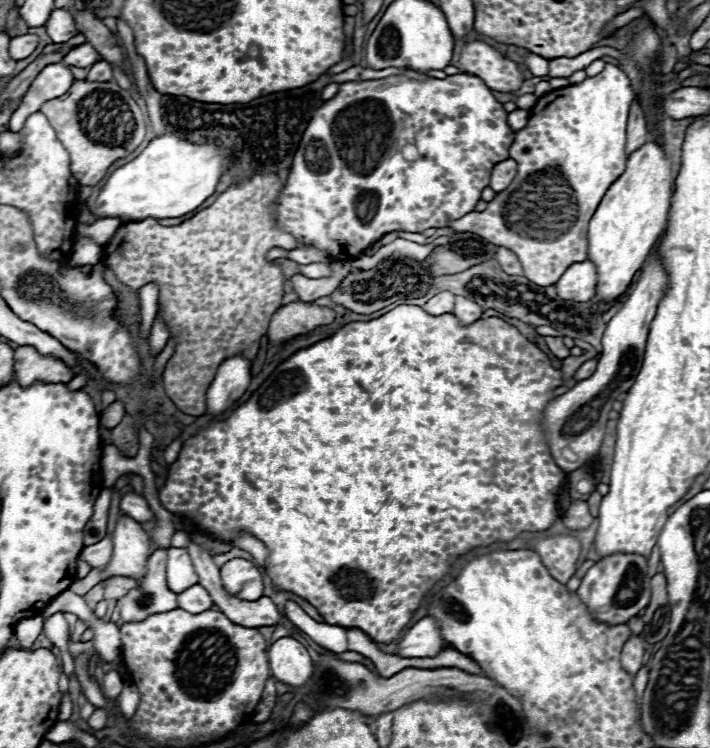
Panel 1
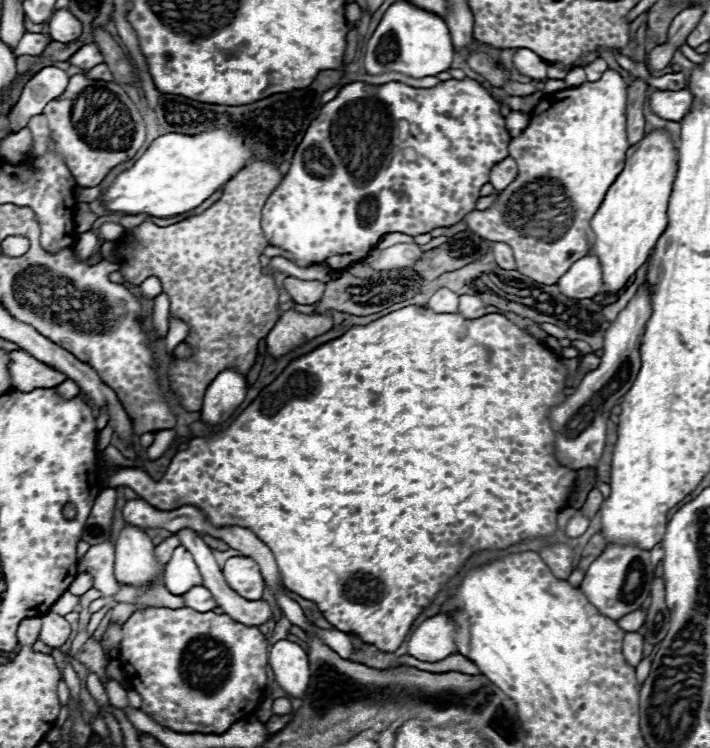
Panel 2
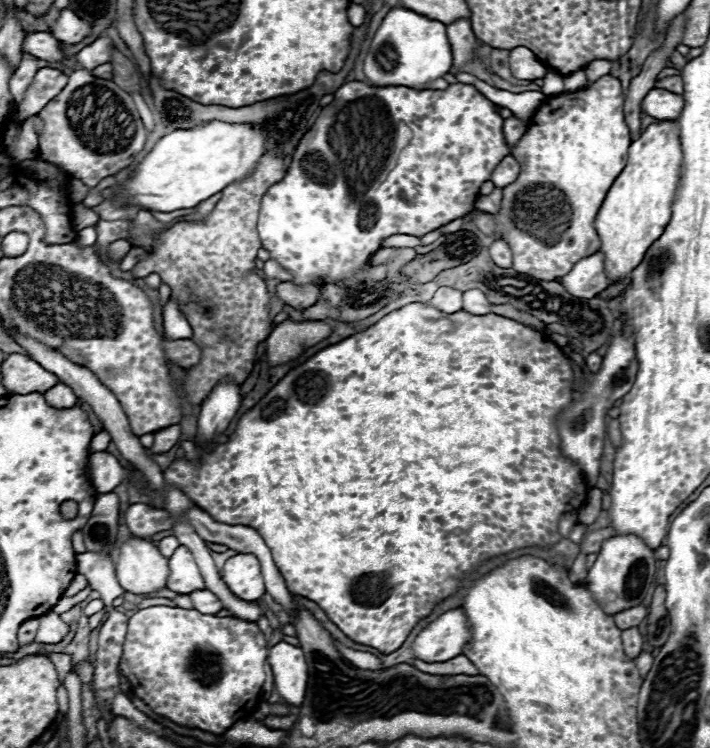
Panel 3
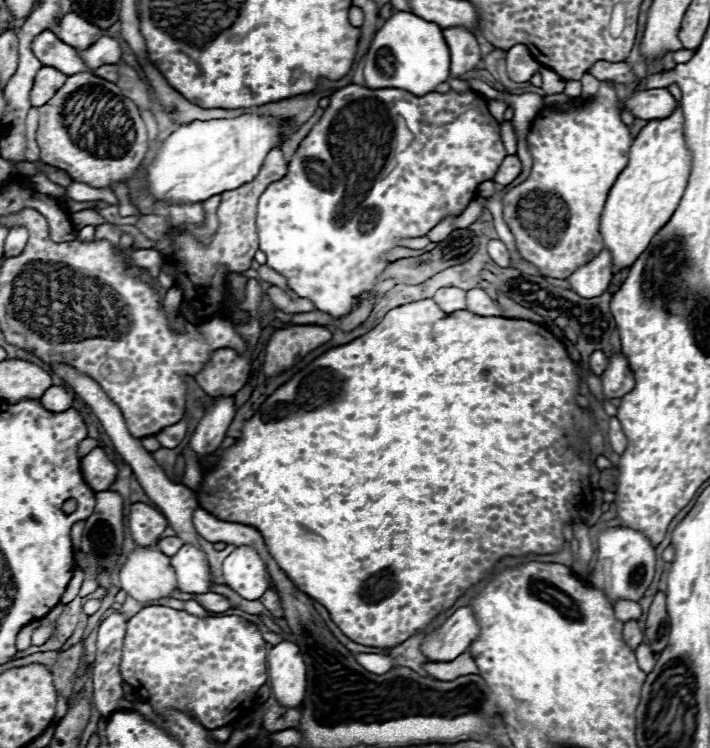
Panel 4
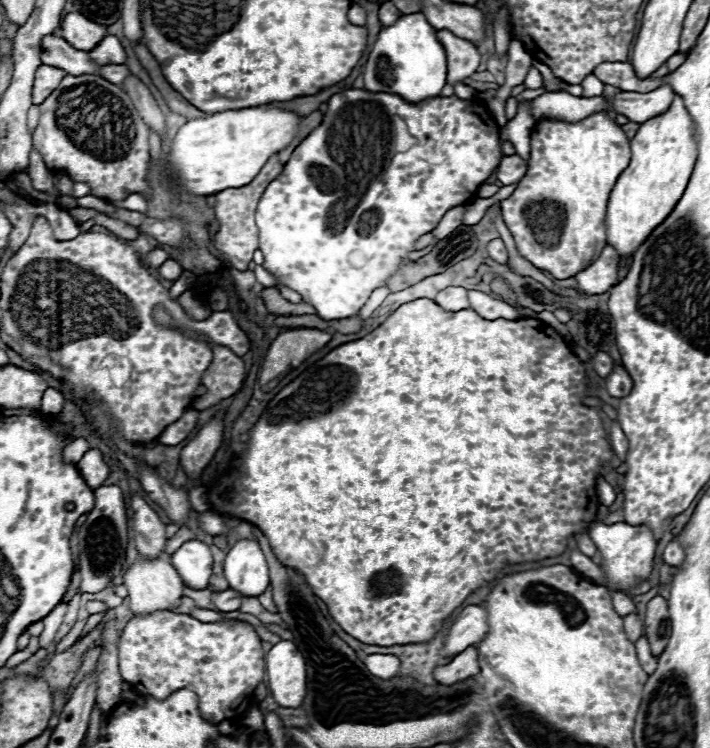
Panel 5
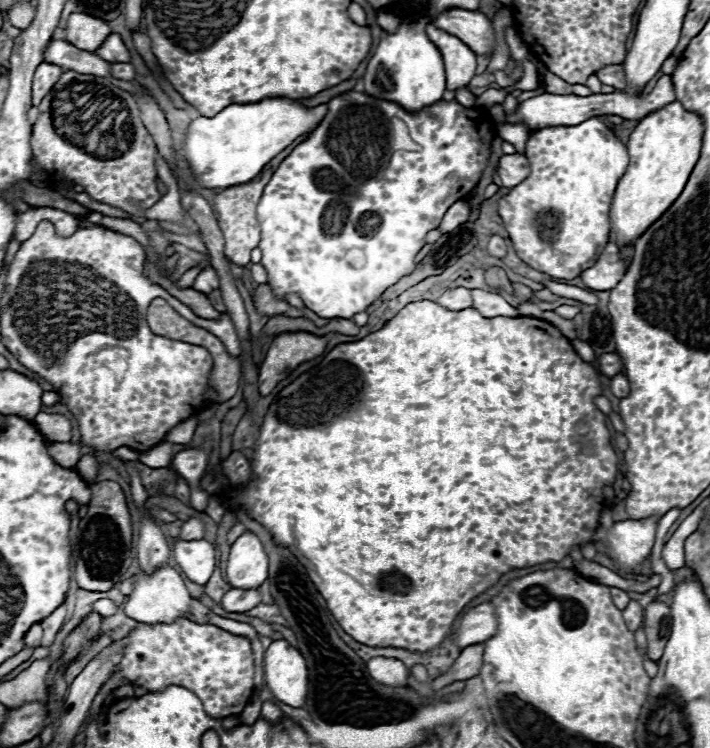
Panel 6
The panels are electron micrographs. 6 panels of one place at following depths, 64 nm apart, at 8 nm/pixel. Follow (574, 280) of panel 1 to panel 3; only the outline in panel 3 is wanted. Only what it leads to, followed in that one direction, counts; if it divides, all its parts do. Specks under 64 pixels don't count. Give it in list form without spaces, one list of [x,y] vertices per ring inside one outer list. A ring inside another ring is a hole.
[[[598,252],[598,254],[592,254],[588,258],[580,260],[570,270],[570,274],[562,276],[560,282],[576,298],[594,298],[594,296],[598,296],[610,284],[608,276],[606,276],[606,270],[604,270],[604,254]]]

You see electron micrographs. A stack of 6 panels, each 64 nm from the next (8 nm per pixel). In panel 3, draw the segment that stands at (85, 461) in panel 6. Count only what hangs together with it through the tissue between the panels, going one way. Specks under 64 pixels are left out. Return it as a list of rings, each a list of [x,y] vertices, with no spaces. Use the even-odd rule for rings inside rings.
[[[108,452],[90,454],[90,462],[86,468],[98,492],[112,492],[126,478],[126,470]]]

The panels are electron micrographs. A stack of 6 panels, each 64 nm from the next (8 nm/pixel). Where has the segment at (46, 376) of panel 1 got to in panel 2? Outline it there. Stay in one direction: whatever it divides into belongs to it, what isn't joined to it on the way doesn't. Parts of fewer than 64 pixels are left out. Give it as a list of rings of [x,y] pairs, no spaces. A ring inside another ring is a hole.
[[[24,350],[10,352],[8,374],[10,374],[10,386],[22,392],[30,392],[34,388],[54,388],[66,380],[64,374],[38,362]]]

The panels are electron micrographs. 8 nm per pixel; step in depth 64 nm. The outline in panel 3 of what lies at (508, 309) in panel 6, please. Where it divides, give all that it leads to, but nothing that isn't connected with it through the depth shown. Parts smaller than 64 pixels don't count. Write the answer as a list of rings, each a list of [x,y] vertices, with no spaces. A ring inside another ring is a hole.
[[[468,290],[468,292],[464,292],[464,308],[462,310],[476,314],[476,316],[484,316],[484,314],[492,312],[492,304],[486,300],[486,296],[480,290]]]

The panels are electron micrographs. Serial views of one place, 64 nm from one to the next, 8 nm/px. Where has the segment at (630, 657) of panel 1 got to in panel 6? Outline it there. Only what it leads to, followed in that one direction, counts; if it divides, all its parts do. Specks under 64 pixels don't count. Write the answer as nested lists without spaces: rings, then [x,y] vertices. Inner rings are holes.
[[[630,600],[630,604],[622,610],[622,614],[624,614],[624,620],[626,620],[626,624],[628,624],[628,628],[632,632],[636,632],[642,626],[644,610],[642,610],[642,606],[636,600]]]

